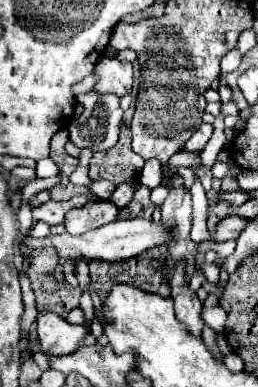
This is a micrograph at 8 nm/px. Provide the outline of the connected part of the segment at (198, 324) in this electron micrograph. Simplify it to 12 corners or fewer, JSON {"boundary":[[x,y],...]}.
{"boundary":[[183,263],[171,279],[175,317],[201,337],[203,303],[183,277]]}

